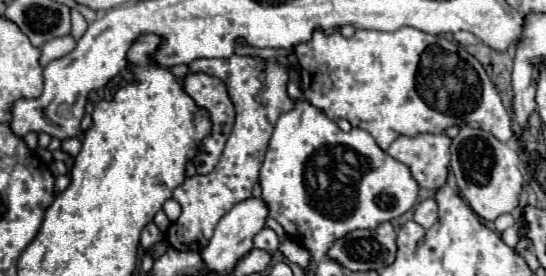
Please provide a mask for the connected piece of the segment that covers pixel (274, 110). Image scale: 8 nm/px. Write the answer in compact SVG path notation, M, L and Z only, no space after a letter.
M232 55L228 59L196 59L188 65L190 73L206 73L218 77L228 87L228 95L236 107L236 123L222 151L220 163L208 175L186 177L182 185L174 189L174 199L182 205L182 215L166 231L166 239L176 249L200 251L212 237L216 223L240 201L252 197L252 187L258 181L268 141L278 115L294 109L296 99L288 97L288 67L266 61L260 57Z

